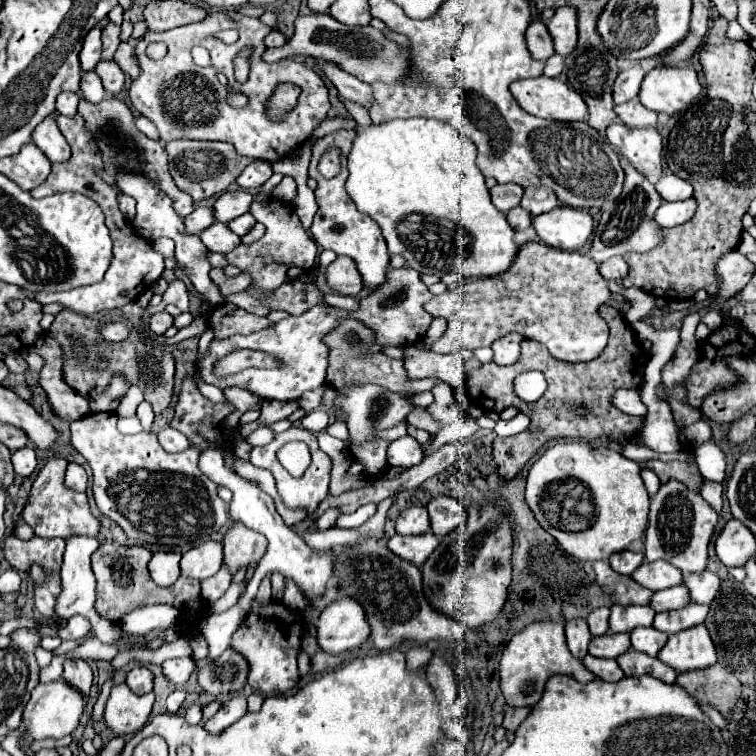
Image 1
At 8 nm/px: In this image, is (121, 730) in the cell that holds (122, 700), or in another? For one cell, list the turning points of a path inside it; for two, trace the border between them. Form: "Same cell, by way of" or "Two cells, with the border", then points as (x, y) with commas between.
Same cell, by way of (113, 716)

